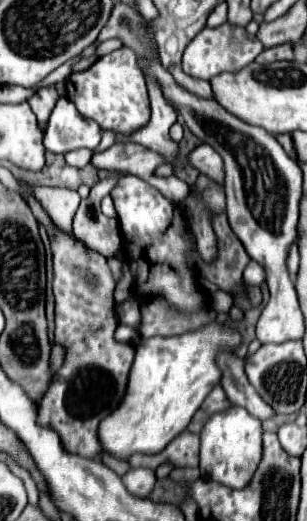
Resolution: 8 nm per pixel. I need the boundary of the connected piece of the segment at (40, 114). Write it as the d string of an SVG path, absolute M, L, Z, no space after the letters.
M53 86L41 88L33 98L29 98L29 104L31 104L31 108L35 110L35 116L37 116L37 120L39 120L41 124L45 124L45 122L49 120L49 114L51 114L51 110L55 108L55 102L57 102L57 100L59 100L59 94L55 92Z

